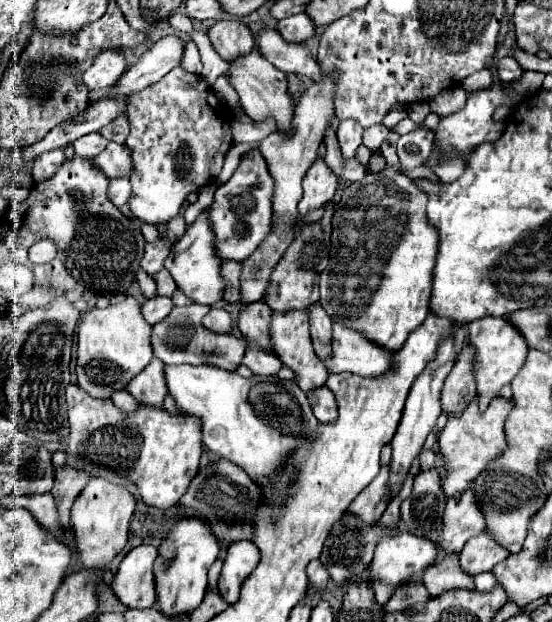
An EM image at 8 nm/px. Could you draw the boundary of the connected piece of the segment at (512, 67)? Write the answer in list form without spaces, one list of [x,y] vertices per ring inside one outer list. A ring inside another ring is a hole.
[[[505,56],[505,58],[501,58],[497,64],[497,70],[499,70],[499,78],[503,80],[503,82],[511,82],[511,80],[517,80],[521,74],[523,74],[523,70],[519,68],[519,64],[511,58],[511,56]]]

